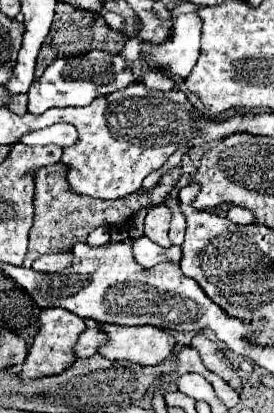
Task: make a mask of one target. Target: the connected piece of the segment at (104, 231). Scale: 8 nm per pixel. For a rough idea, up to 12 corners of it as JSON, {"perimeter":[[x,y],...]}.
{"perimeter":[[98,226],[88,236],[88,244],[104,246],[110,228]]}

